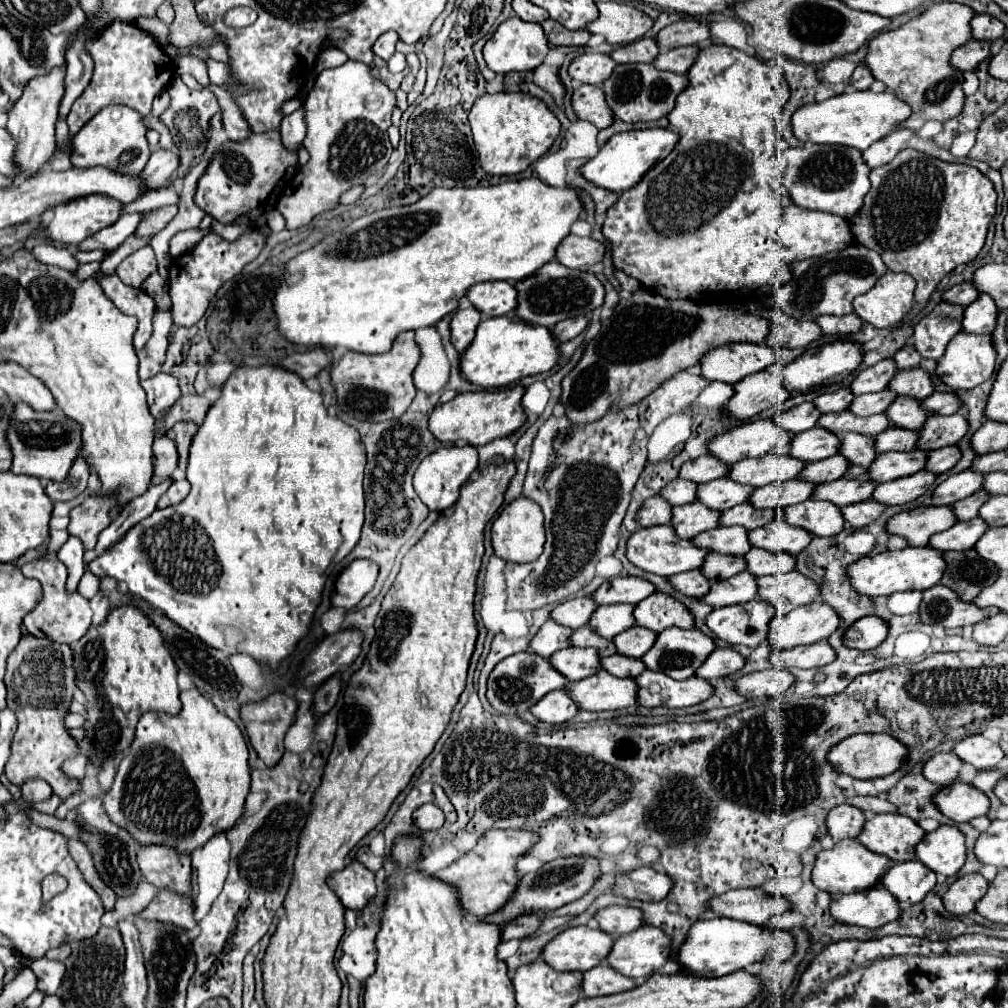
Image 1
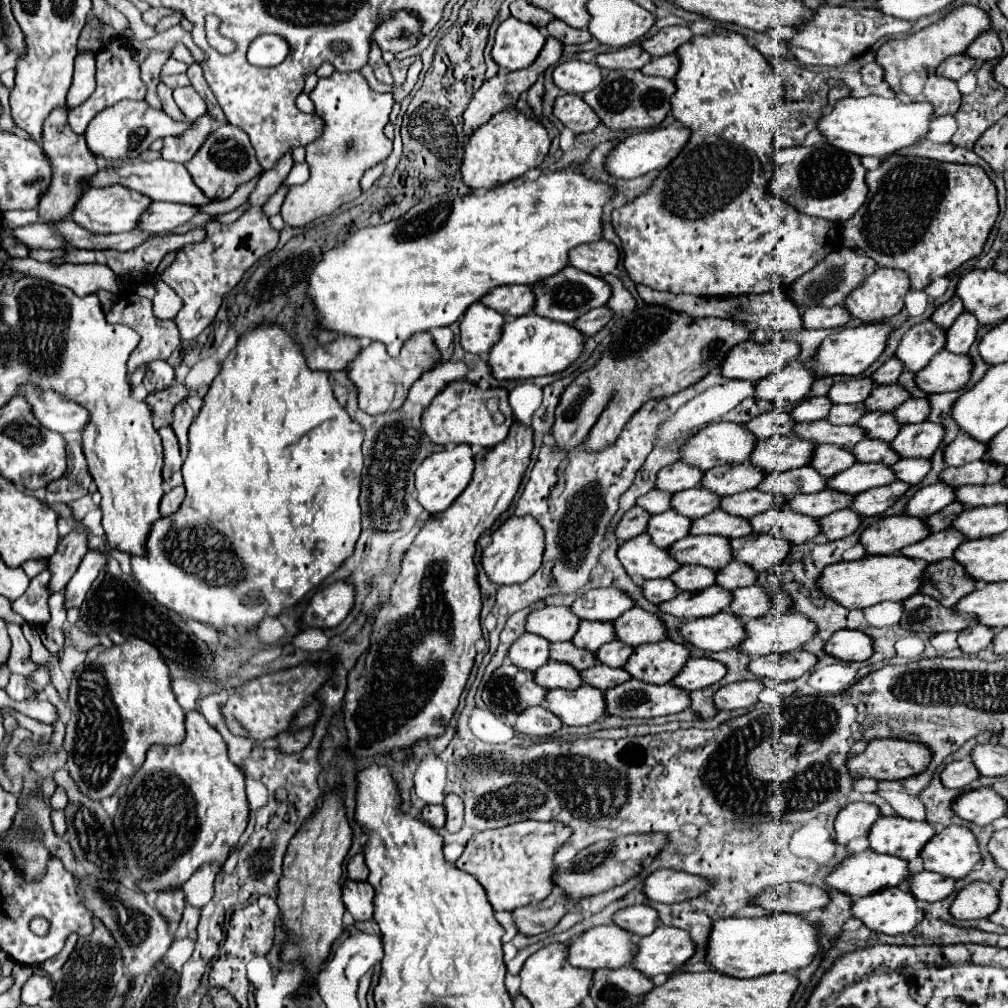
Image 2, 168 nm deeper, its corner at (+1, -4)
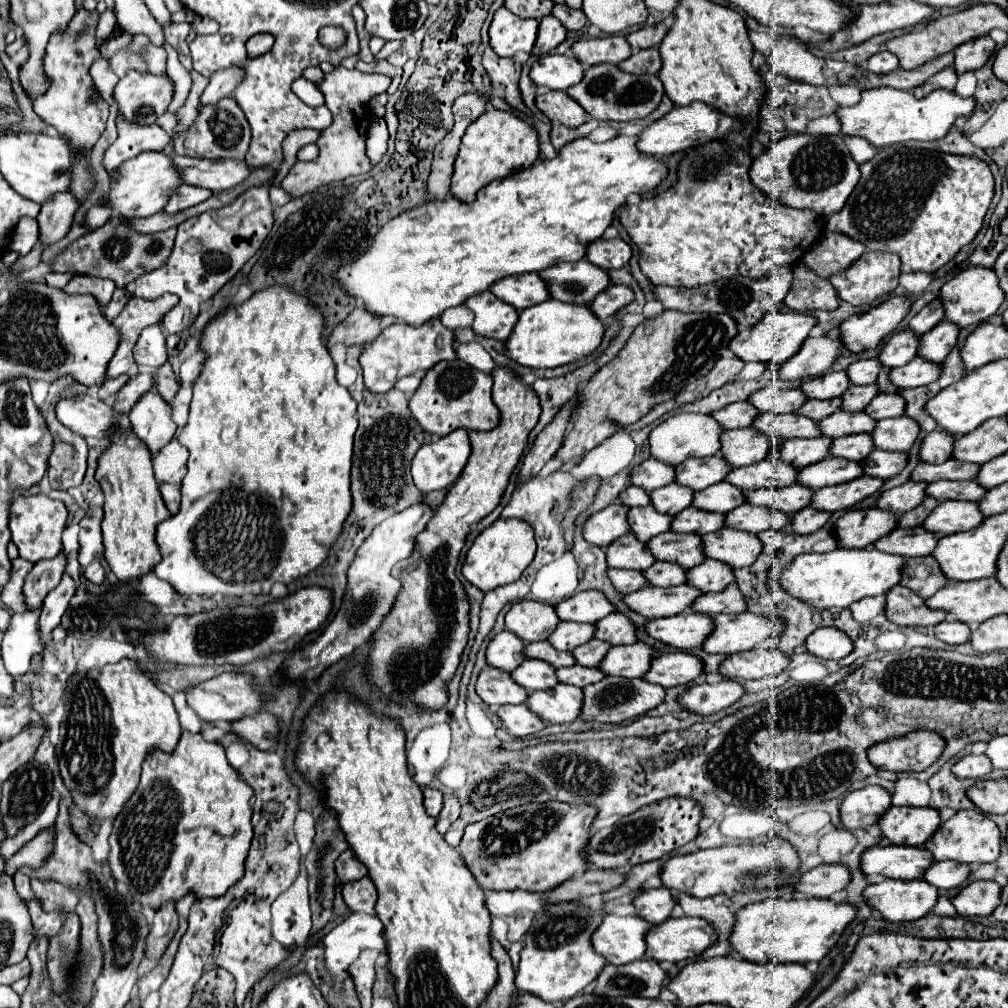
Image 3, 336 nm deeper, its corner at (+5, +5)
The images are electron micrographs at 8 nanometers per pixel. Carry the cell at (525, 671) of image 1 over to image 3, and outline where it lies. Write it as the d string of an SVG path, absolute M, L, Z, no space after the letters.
M484 667L476 681L476 693L490 707L506 705L506 703L526 703L528 693L522 685L512 681L512 675L502 669Z

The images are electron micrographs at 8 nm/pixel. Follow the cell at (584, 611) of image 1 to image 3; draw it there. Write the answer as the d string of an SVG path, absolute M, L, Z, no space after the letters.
M518 601L506 613L506 629L524 639L524 643L544 641L560 623L556 609L540 601Z

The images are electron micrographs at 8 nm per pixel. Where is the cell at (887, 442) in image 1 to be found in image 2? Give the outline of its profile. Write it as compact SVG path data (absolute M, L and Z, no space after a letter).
M864 440L858 442L852 450L850 450L856 458L856 462L880 462L880 464L892 464L896 460L900 460L900 456L890 448L888 442L876 442L876 440Z

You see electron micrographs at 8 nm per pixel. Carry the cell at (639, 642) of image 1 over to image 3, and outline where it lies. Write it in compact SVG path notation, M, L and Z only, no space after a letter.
M592 639L592 641L576 647L572 655L576 657L576 663L586 665L586 667L596 667L596 665L602 663L602 659L606 657L606 653L608 653L610 647L612 647L612 645L608 645L606 641Z

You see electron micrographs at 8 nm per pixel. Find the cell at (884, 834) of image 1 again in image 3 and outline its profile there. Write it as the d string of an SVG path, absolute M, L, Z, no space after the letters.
M890 807L880 817L878 827L892 845L922 847L940 827L940 817L930 807Z

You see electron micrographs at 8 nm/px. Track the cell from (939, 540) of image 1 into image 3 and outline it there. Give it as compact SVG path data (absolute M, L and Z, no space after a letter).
M924 527L912 529L894 529L886 537L882 537L874 547L884 553L894 553L902 557L924 557L930 555L938 545L938 535L930 533Z

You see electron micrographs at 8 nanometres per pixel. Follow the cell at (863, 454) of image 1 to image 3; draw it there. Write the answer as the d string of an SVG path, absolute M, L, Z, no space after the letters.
M818 437L818 439L788 439L780 445L780 449L774 449L774 457L780 457L782 461L788 461L792 465L808 467L814 465L830 455L830 437Z

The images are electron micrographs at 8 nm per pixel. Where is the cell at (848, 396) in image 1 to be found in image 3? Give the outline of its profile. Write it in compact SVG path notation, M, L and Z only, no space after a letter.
M770 383L768 387L756 391L748 399L750 403L756 403L760 411L772 411L772 413L794 413L798 411L806 401L806 393L800 389L778 389L776 383Z

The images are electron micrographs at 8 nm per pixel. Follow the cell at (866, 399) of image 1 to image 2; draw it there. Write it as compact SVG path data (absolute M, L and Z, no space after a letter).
M840 404L832 406L826 420L832 424L856 424L864 412L866 412L864 404Z

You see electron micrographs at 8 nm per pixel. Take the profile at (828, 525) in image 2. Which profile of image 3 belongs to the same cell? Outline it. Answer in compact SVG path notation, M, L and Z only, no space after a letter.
M808 507L808 509L802 509L802 511L794 513L790 529L800 533L800 535L808 535L808 533L814 533L814 531L822 529L828 523L830 517L832 517L832 513L828 513L828 511Z

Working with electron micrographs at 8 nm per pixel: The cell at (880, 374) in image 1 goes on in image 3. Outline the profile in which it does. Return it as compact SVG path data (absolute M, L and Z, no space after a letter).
M830 371L802 383L800 389L810 399L832 399L832 397L840 397L848 387L850 387L850 379L846 371Z

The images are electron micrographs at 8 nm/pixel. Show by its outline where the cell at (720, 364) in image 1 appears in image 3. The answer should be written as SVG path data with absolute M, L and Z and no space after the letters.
M772 311L760 323L756 323L756 327L750 327L750 329L738 333L730 341L730 349L744 363L762 361L762 363L770 363L770 365L782 365L784 361L788 361L792 355L798 353L802 341L808 337L808 331L814 327L814 323L816 323L816 319L806 313Z

